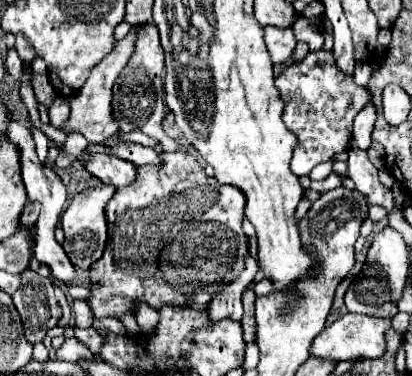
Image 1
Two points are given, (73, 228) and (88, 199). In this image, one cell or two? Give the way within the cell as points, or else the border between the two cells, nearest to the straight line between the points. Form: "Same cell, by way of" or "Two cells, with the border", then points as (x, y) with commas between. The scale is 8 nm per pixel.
Same cell, by way of (87, 216)

